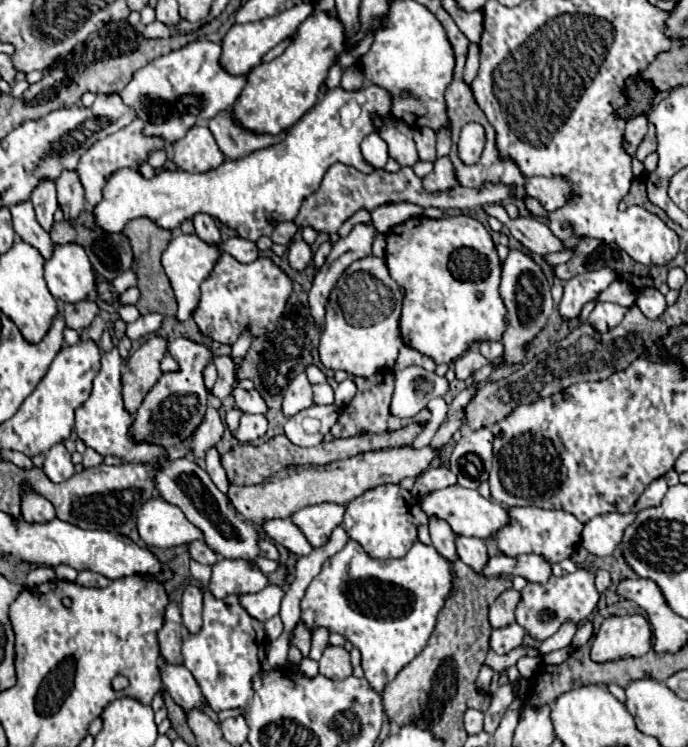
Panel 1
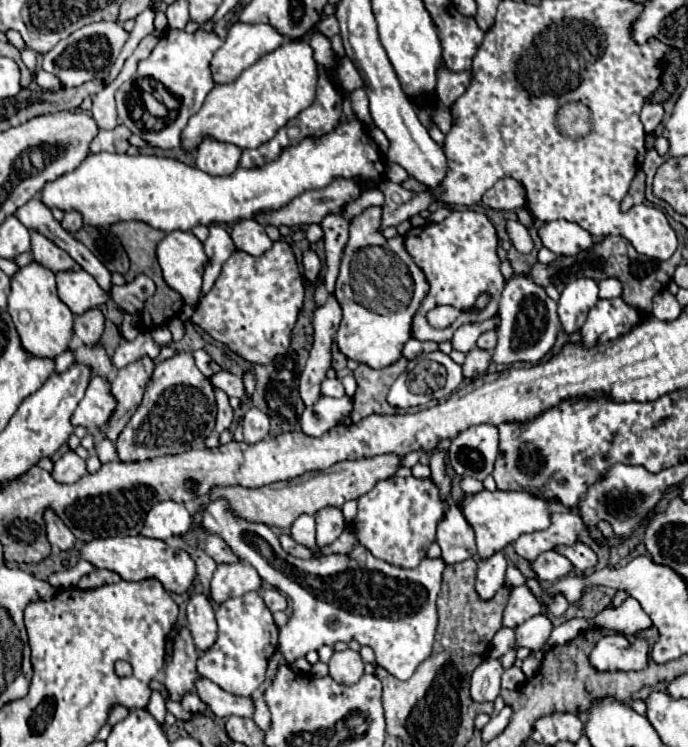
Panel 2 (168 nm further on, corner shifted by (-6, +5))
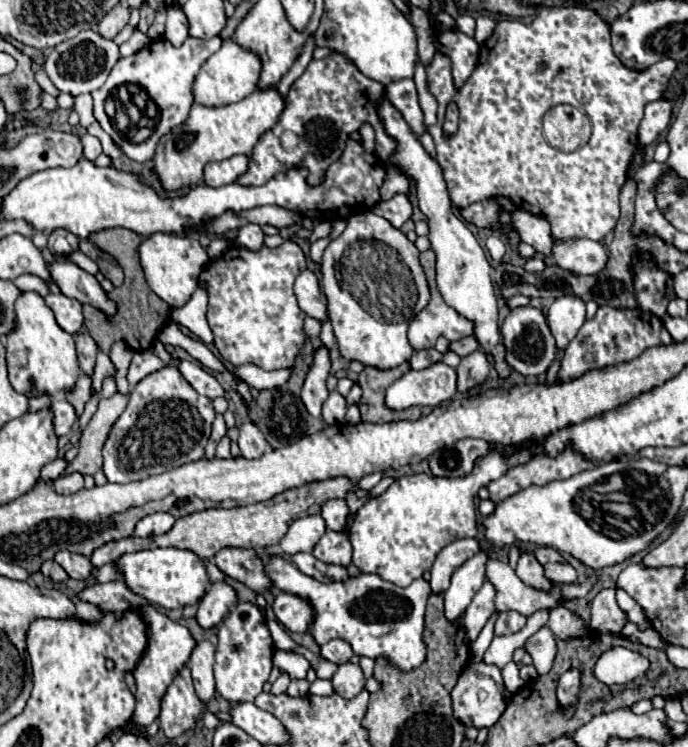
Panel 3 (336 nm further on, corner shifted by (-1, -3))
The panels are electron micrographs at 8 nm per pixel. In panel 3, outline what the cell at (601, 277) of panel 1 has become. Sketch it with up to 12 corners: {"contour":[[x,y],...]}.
{"contour":[[563,295],[547,311],[559,349],[583,327],[585,301]]}

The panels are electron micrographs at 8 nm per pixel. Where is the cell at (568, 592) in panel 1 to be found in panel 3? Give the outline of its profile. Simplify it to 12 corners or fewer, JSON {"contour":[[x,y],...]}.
{"contour":[[565,607],[549,613],[549,629],[559,639],[581,637],[587,623]]}

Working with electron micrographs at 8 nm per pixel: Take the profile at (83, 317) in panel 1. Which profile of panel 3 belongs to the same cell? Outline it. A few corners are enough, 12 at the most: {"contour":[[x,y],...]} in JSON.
{"contour":[[87,331],[75,335],[81,371],[91,375],[99,351]]}

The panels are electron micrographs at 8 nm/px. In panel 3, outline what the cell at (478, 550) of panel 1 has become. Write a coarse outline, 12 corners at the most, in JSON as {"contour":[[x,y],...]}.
{"contour":[[487,579],[465,611],[473,641],[495,611],[495,589]]}

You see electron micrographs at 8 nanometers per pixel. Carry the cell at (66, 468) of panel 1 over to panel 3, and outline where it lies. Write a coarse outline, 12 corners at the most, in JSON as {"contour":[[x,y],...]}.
{"contour":[[69,473],[53,481],[61,495],[77,493],[83,487],[81,473]]}

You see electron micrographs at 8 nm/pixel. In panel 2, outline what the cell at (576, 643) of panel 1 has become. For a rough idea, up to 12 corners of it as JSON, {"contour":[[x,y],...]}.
{"contour":[[632,597],[606,607],[590,627],[636,635],[652,627],[650,617]]}

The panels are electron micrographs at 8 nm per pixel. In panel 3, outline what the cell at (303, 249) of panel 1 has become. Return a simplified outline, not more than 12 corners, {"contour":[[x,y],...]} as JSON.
{"contour":[[311,269],[295,281],[299,307],[319,321],[327,317],[321,287]]}

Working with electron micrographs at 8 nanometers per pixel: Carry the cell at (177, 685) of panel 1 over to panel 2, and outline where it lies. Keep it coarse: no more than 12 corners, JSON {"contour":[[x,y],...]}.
{"contour":[[210,679],[196,681],[198,695],[218,717],[252,717],[252,697],[234,697]]}

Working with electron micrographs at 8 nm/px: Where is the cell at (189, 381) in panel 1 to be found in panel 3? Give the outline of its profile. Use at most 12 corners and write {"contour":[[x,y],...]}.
{"contour":[[177,367],[147,375],[103,447],[107,481],[201,459],[213,419]]}

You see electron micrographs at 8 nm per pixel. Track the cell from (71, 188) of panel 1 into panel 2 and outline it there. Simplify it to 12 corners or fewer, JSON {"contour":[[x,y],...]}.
{"contour":[[76,211],[66,213],[62,227],[76,233],[82,227],[82,215]]}

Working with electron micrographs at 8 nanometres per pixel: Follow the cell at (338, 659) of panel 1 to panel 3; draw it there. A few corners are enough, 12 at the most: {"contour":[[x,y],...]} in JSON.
{"contour":[[347,661],[331,677],[335,693],[351,699],[365,689],[359,665]]}

